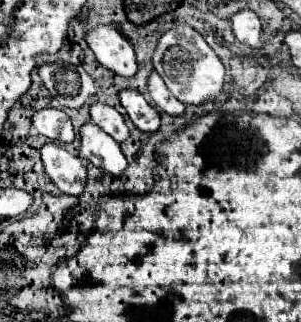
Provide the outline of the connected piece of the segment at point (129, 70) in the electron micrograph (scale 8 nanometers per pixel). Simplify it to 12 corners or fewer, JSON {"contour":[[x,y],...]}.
{"contour":[[114,28],[86,32],[98,62],[122,78],[138,72],[132,44]]}

